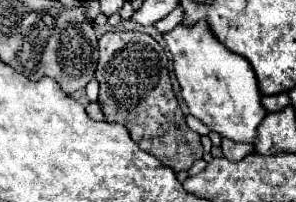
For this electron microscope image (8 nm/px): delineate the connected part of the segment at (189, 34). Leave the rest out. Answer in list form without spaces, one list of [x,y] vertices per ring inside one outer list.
[[[198,21],[190,27],[176,25],[162,37],[172,53],[174,73],[180,83],[180,95],[186,101],[190,115],[226,139],[254,143],[256,127],[266,117],[266,111],[260,103],[260,89],[252,65],[244,57],[220,45],[220,41],[212,37],[206,21]]]

